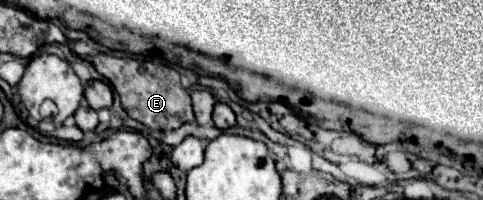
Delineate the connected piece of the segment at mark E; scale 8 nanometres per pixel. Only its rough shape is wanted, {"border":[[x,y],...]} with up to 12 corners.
{"border":[[109,54],[87,58],[151,130],[193,122],[171,66]]}

